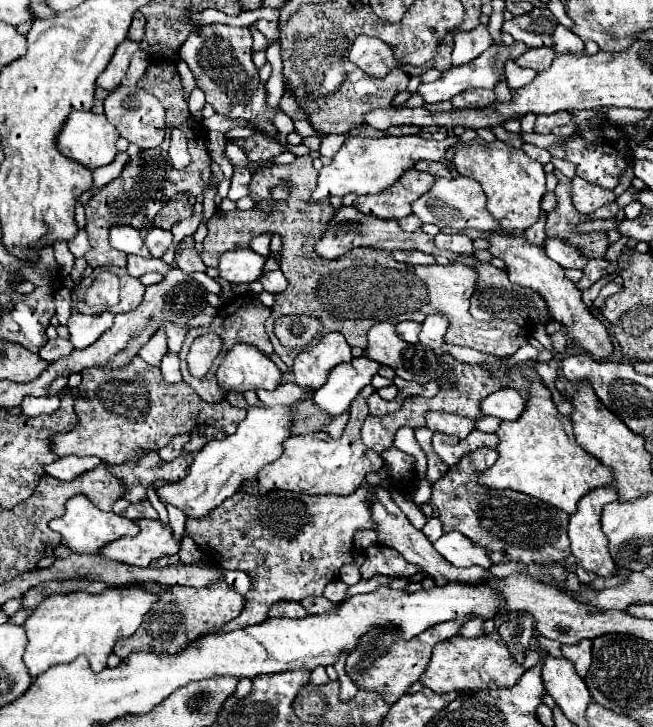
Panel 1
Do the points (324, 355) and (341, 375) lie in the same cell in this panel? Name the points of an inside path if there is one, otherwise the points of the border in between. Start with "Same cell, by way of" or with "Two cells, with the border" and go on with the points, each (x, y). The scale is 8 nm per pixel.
Two cells, with the border (311, 396), (319, 387), (325, 384), (333, 367), (349, 362), (354, 358)

